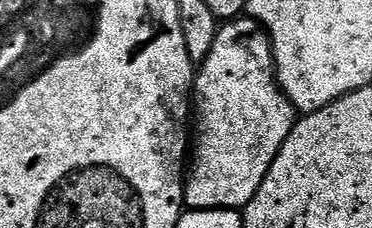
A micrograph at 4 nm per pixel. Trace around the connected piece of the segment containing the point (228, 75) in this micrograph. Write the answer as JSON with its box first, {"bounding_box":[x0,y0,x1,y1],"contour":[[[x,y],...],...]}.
{"bounding_box":[184,17,296,211],"contour":[[[239,17],[223,22],[208,57],[197,68],[192,88],[192,154],[184,175],[187,208],[195,211],[244,209],[256,197],[272,161],[280,153],[296,122],[294,106],[278,83],[270,37],[256,20]]]}

